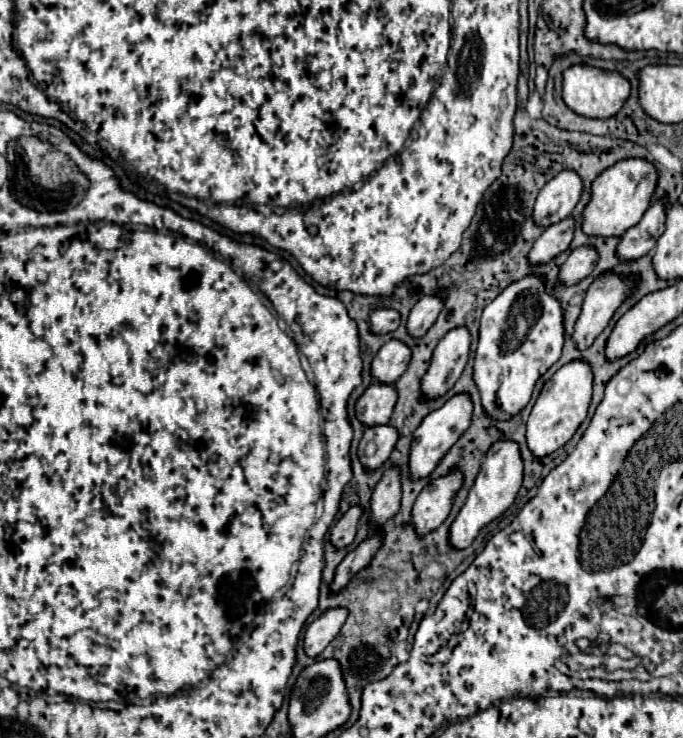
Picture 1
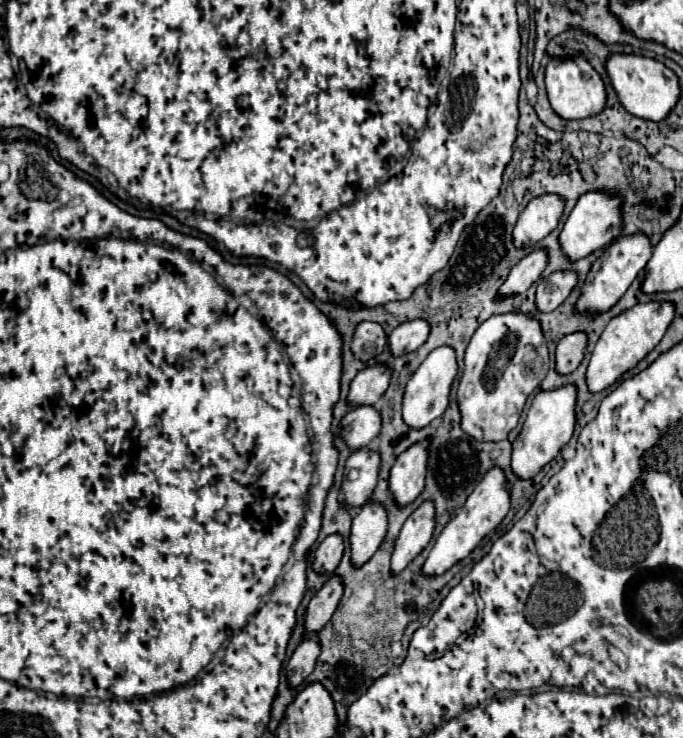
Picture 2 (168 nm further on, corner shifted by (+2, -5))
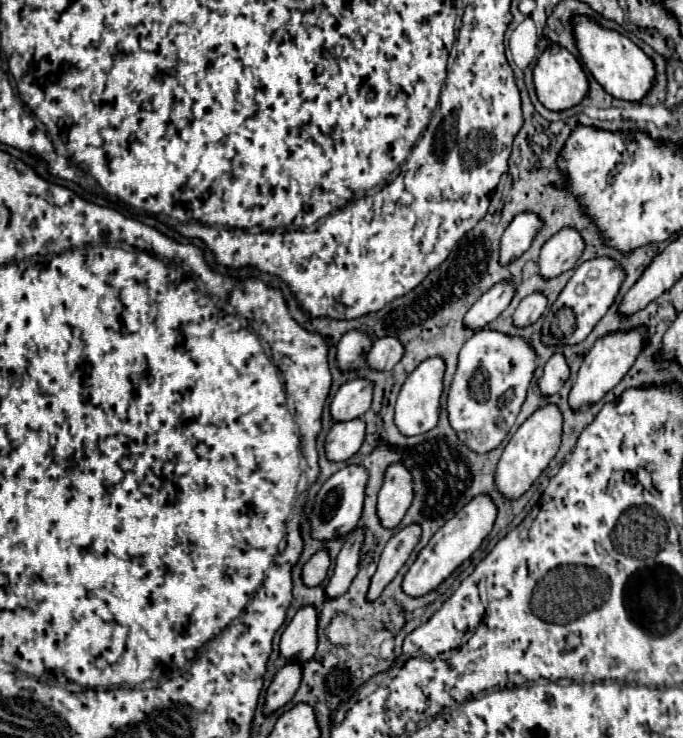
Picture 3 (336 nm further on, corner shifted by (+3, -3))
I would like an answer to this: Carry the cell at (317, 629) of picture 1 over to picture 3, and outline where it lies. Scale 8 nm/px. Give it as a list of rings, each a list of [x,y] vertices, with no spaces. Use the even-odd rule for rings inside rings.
[[[288,661],[274,677],[270,689],[266,691],[266,703],[264,703],[264,713],[274,713],[278,707],[286,705],[296,689],[300,687],[300,673],[304,671],[304,665],[300,661]]]

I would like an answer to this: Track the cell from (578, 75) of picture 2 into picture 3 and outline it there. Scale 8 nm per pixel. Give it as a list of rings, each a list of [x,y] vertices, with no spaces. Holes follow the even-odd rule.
[[[552,45],[540,55],[536,69],[534,69],[534,87],[536,87],[538,99],[550,111],[564,111],[564,109],[576,107],[584,101],[584,97],[590,91],[590,83],[588,83],[588,77],[584,73],[582,65],[568,49],[560,47],[560,45]]]

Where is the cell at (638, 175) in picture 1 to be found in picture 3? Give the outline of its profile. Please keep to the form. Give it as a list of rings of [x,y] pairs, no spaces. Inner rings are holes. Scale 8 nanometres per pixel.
[[[560,229],[556,237],[550,237],[540,253],[540,275],[550,279],[556,277],[576,265],[576,261],[582,257],[586,245],[580,237],[578,229]]]

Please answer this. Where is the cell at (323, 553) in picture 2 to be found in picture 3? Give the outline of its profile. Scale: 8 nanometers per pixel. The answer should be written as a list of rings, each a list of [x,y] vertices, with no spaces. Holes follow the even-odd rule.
[[[320,549],[316,551],[310,561],[304,565],[302,569],[302,579],[308,587],[314,587],[314,585],[320,585],[324,579],[326,579],[326,573],[330,569],[330,555],[328,555],[328,549]]]

